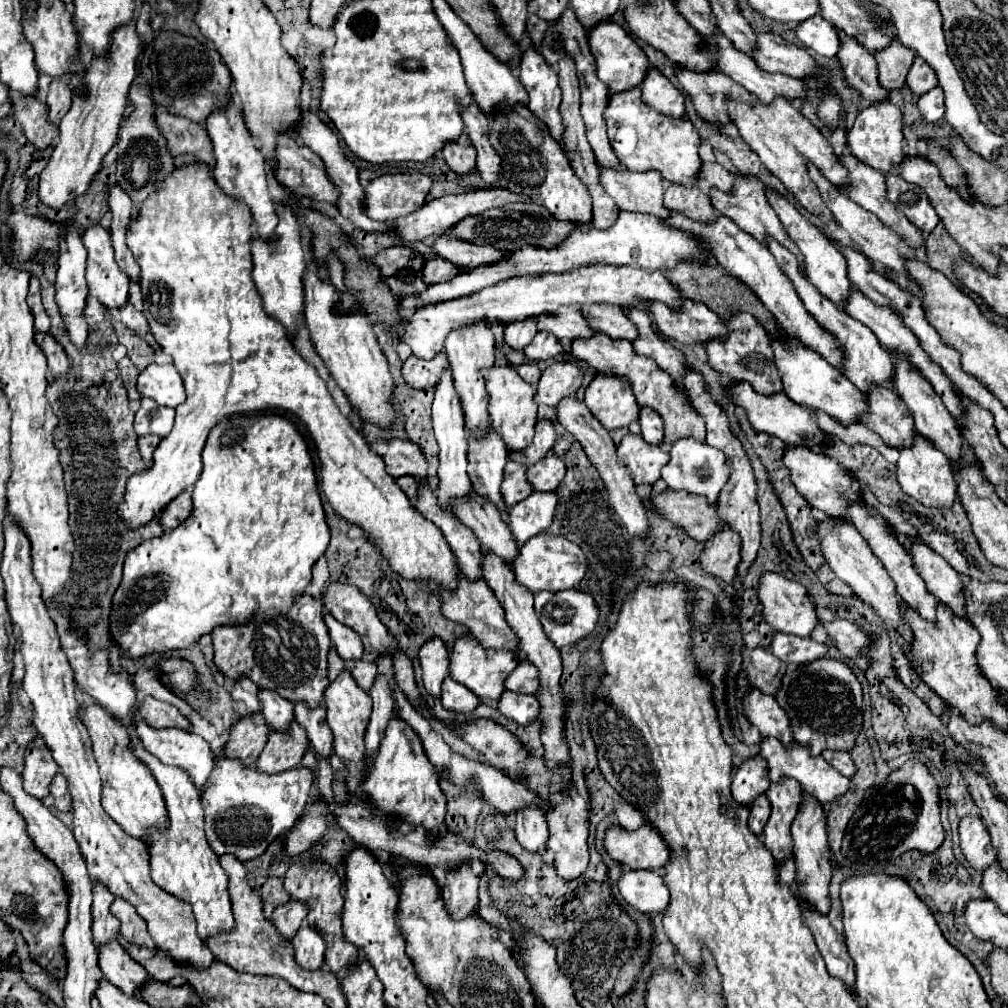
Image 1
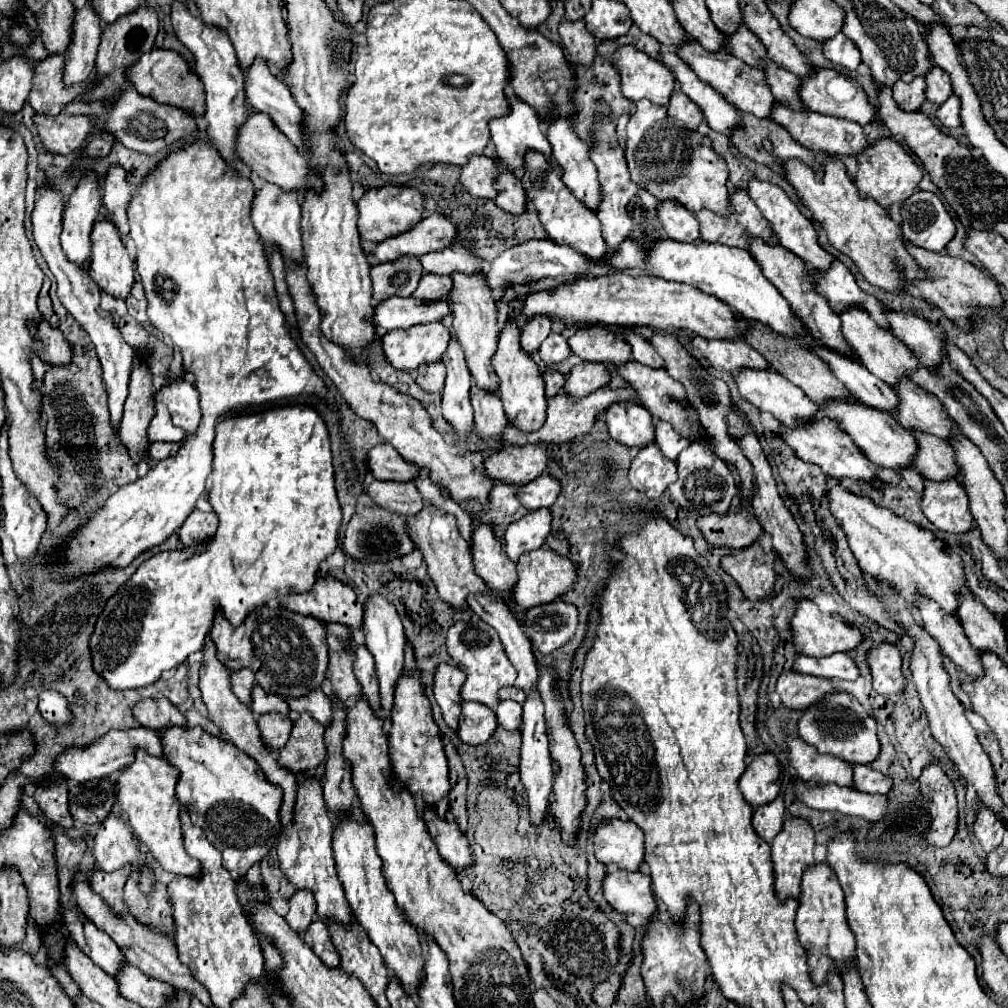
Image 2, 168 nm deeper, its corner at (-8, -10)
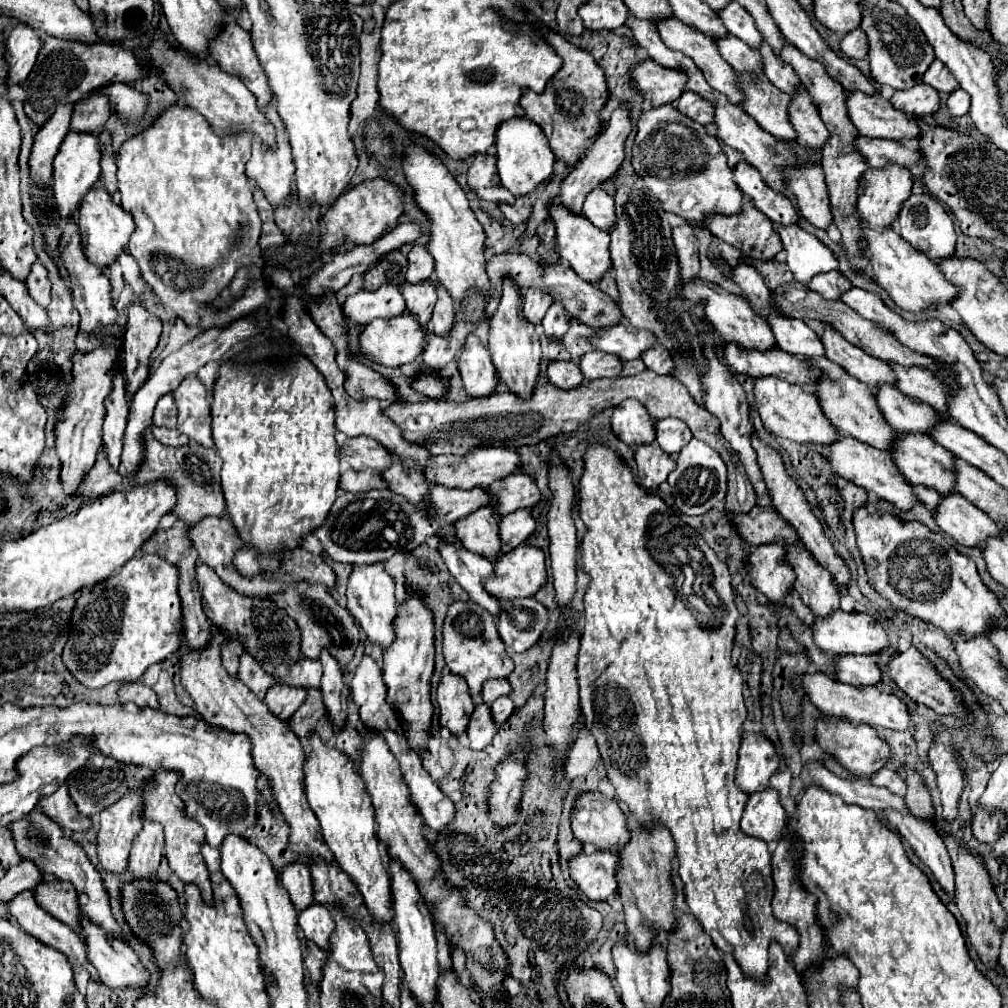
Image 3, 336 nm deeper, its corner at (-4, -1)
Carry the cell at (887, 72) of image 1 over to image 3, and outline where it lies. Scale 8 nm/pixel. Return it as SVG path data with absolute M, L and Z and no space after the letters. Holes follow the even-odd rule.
M917 83L917 87L905 91L895 91L891 97L891 105L907 115L933 115L939 109L939 103L941 99L937 91L925 83Z

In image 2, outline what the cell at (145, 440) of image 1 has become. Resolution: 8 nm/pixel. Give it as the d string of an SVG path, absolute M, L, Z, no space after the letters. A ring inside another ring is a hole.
M151 442L149 444L149 458L153 462L159 462L159 460L163 460L167 456L177 454L177 450L179 450L177 442Z

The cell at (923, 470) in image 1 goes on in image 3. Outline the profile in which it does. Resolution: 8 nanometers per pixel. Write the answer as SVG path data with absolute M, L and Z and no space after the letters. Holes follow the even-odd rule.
M959 493L941 499L935 511L935 521L949 537L965 547L983 549L989 537L999 535L997 523Z

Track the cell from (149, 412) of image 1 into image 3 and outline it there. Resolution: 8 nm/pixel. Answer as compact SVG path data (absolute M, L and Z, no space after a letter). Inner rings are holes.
M167 393L159 399L153 415L153 425L157 427L169 427L173 429L177 425L177 407L173 403L173 395Z

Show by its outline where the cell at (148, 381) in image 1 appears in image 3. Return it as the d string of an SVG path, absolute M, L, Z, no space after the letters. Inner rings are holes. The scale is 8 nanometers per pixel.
M189 375L183 383L173 391L179 421L177 429L185 433L189 439L201 443L205 449L215 451L213 435L211 435L211 411L207 405L207 389L197 375Z

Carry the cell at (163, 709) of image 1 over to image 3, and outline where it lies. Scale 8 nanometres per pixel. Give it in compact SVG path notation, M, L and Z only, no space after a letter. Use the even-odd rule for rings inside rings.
M123 683L121 689L117 691L119 695L119 703L135 703L139 707L151 707L151 709L159 709L159 701L157 695L151 687L143 685L143 683Z

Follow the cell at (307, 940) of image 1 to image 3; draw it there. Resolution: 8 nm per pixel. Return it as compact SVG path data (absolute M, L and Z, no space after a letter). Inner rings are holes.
M313 903L305 911L299 913L299 927L303 929L305 937L313 941L319 949L329 951L329 937L335 931L335 921L325 905Z

